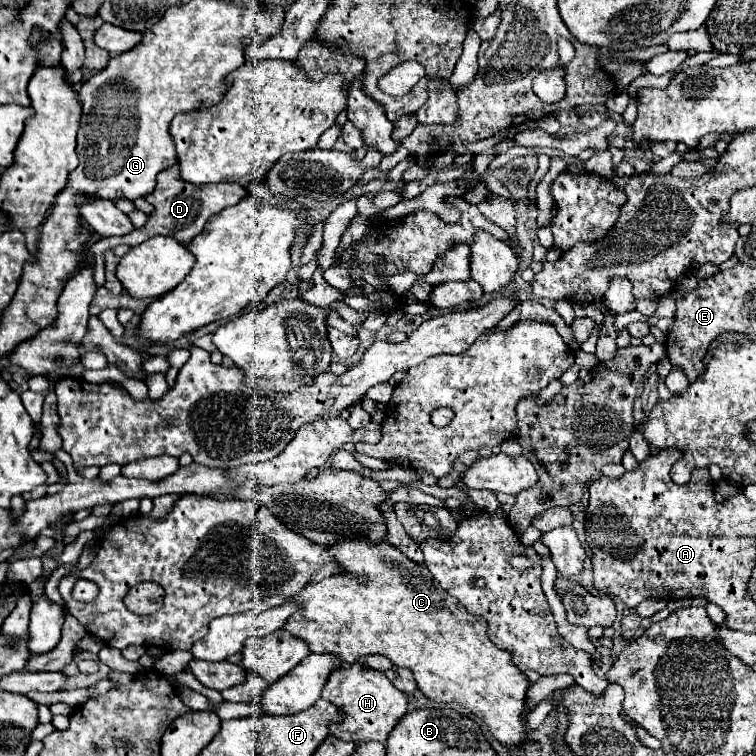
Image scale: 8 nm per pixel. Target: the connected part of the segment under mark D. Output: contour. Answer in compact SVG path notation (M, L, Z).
M178 163L160 171L158 179L156 179L156 187L152 193L148 193L144 199L154 207L154 211L148 215L148 221L144 227L134 229L130 235L113 236L103 238L95 246L92 247L92 254L96 263L94 272L94 281L98 287L103 286L106 281L105 275L105 259L104 253L108 249L114 249L117 245L140 245L142 241L154 237L154 235L172 235L182 243L190 243L196 235L202 233L206 221L214 215L220 213L224 207L236 205L240 199L244 199L248 195L246 187L238 185L238 183L208 183L208 185L194 185L188 183L180 177L180 167Z

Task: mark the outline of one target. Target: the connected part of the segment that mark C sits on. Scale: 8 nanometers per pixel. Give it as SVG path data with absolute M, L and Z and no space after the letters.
M344 537L344 539L340 539L340 541L332 543L332 545L326 545L326 549L328 549L328 553L334 557L336 565L340 565L340 573L330 575L330 577L326 577L326 579L322 579L322 581L318 581L318 583L312 581L312 583L308 583L302 591L298 591L296 595L292 595L288 601L290 601L290 603L296 603L300 609L298 609L292 617L288 617L288 621L286 621L286 625L282 627L282 631L304 639L304 641L310 645L310 651L312 651L312 653L332 653L332 655L340 657L342 663L350 663L350 665L352 665L354 661L362 659L364 655L372 655L372 653L384 655L384 657L388 657L394 665L410 669L410 671L414 673L414 679L416 679L416 683L418 683L418 689L420 689L428 699L432 699L432 701L442 701L442 703L460 703L460 705L468 707L472 713L476 713L478 717L482 717L482 721L488 725L488 729L490 729L490 733L494 735L494 739L502 741L504 745L518 745L518 743L522 743L522 741L526 739L526 735L524 735L524 719L522 719L520 715L522 715L522 711L524 711L524 697L526 697L526 691L528 691L530 683L528 683L526 675L524 675L522 671L518 671L518 669L512 665L510 653L498 649L498 647L488 639L488 635L486 635L486 629L488 629L488 627L486 627L486 621L484 621L482 617L470 615L470 613L458 603L458 599L454 599L452 595L448 595L448 593L440 587L440 583L432 577L432 573L428 573L428 569L424 569L424 565L420 565L420 563L416 563L416 561L410 561L408 557L404 557L404 553L400 553L400 549L396 549L396 547L394 547L392 543L388 543L388 541L368 541L366 537L354 537L354 539Z

